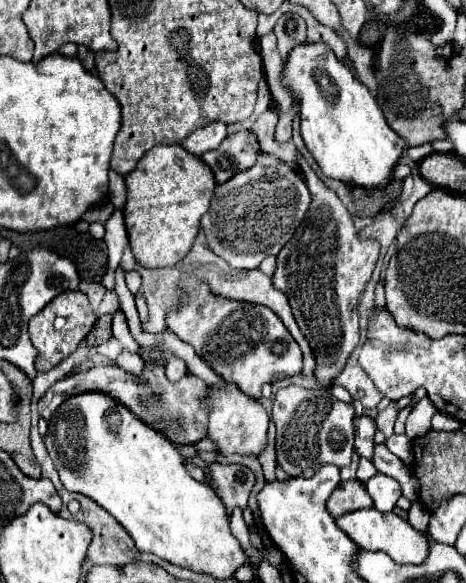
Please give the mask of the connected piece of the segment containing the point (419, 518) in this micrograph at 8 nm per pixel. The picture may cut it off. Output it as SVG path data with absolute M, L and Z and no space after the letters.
M414 501L410 511L408 511L408 521L414 525L414 527L420 527L420 531L426 531L426 525L428 525L428 511L422 507L420 501Z

